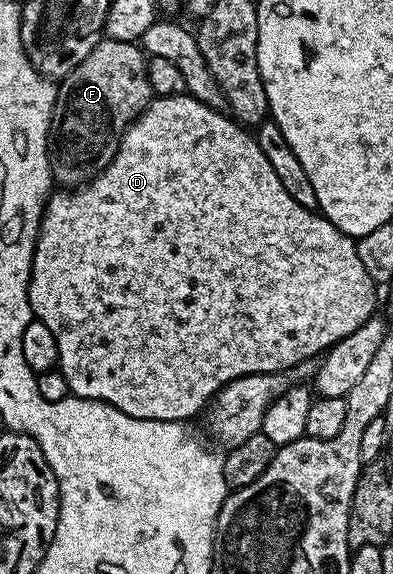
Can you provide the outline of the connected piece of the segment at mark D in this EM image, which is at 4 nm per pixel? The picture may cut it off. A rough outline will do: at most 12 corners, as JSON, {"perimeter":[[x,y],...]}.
{"perimeter":[[226,111],[47,197],[68,393],[187,422],[376,315]]}

